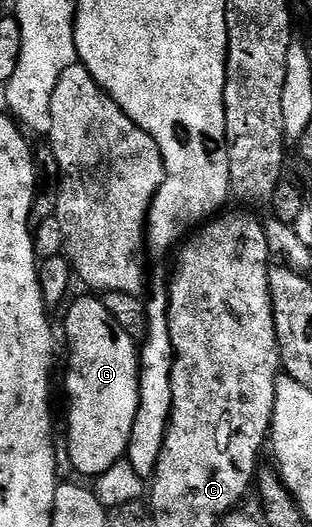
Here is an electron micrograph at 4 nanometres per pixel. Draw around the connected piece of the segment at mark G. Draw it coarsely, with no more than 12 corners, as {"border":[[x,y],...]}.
{"border":[[87,293],[68,309],[71,463],[127,454],[140,348]]}

